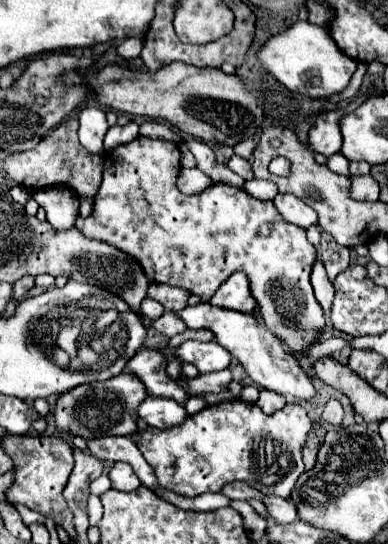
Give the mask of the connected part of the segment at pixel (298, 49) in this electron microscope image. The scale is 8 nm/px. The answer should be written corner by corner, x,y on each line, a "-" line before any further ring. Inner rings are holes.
296,21
292,27
288,27
284,33
274,35
264,43
258,53
258,63
274,75
278,83
282,83
288,91
308,95
314,99
324,99
328,95
340,93
348,87
350,77
354,75
358,63
344,55
334,39
328,35
328,31
320,25
312,25
308,21

